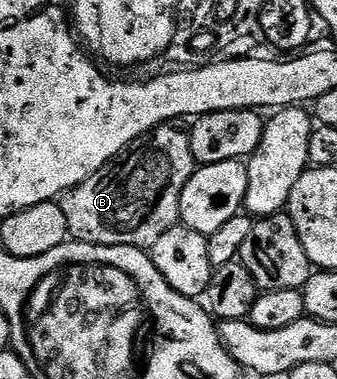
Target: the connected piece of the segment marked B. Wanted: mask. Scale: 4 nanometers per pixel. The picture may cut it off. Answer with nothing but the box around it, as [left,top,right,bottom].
[59,124,198,248]

